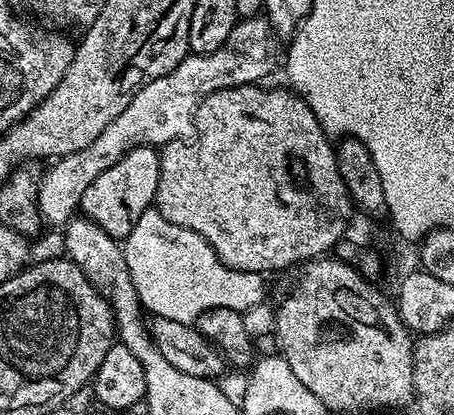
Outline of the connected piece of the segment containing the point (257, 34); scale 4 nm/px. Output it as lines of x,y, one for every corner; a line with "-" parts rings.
255,17
242,19
228,33
228,41
216,49
211,55
187,54
185,59
172,69
172,73
164,73
164,77
156,77
132,101
128,101
128,109
88,145
88,149
80,149
76,153
68,153
62,159
55,159
38,184
38,214
43,224
54,229
65,228
82,206
82,194
104,169
124,157
133,147
152,147
161,149
166,143
177,139
188,139
193,136
196,128
194,115
198,112
200,101
213,91
239,87
245,83
257,84
270,71
274,63
274,42
269,23
265,18

